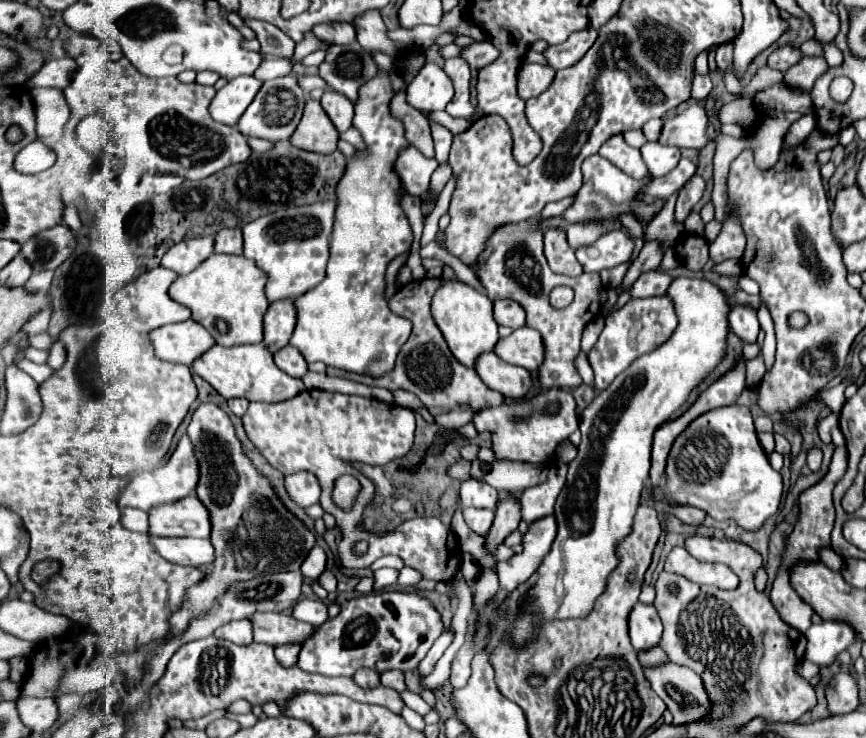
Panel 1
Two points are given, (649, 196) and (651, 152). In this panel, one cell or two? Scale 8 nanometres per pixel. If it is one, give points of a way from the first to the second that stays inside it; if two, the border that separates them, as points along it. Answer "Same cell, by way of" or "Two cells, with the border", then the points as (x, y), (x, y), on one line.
Two cells, with the border (653, 178), (663, 177), (664, 175), (670, 173), (672, 169), (676, 168), (676, 165), (678, 165), (682, 157)

